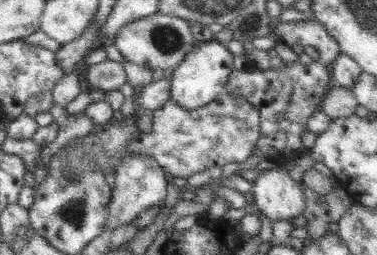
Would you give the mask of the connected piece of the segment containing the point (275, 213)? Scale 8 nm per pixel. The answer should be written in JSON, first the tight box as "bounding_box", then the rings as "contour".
{"bounding_box":[251,167,305,221],"contour":[[[276,167],[269,169],[255,181],[251,188],[254,202],[257,204],[261,214],[265,215],[269,221],[290,221],[302,215],[305,209],[305,194],[298,182],[293,180],[289,175],[289,171]]]}

